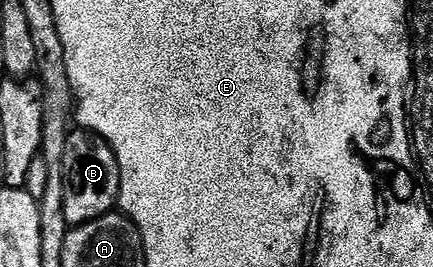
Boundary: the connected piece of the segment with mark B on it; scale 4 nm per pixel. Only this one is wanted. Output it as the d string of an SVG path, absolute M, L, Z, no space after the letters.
M89 130L71 131L66 147L66 193L64 218L67 225L87 224L115 211L120 194L120 166L103 136Z

